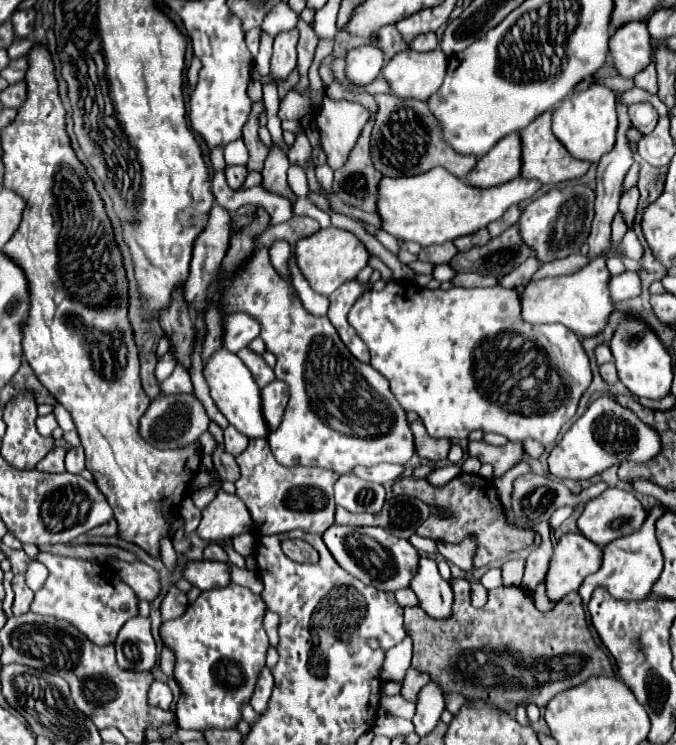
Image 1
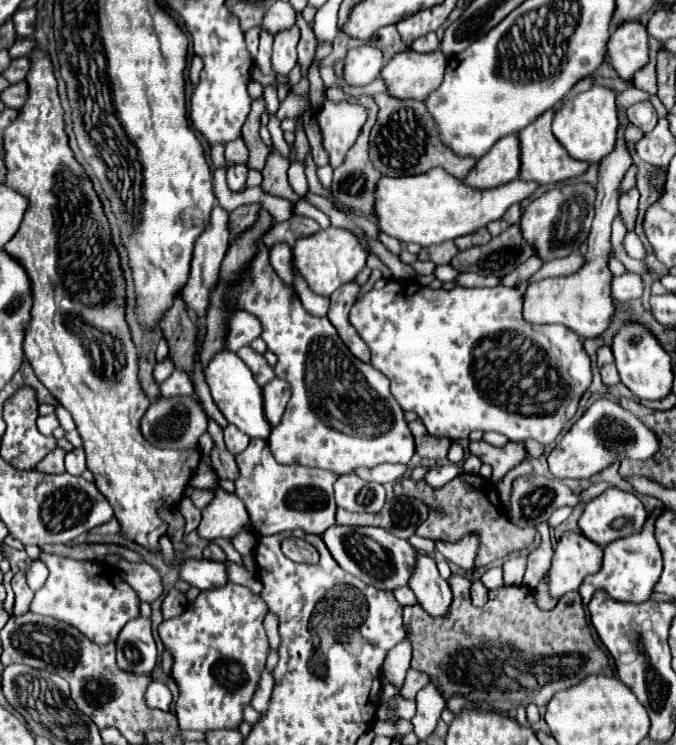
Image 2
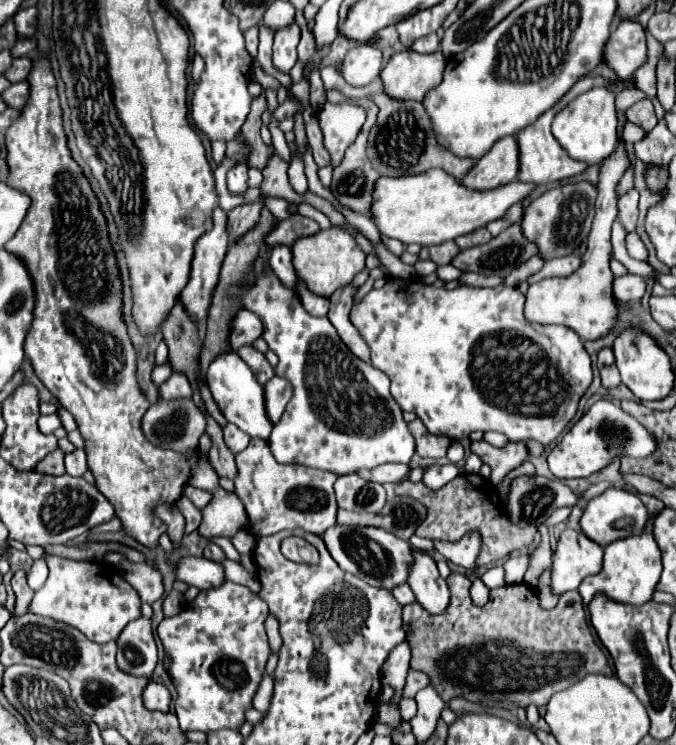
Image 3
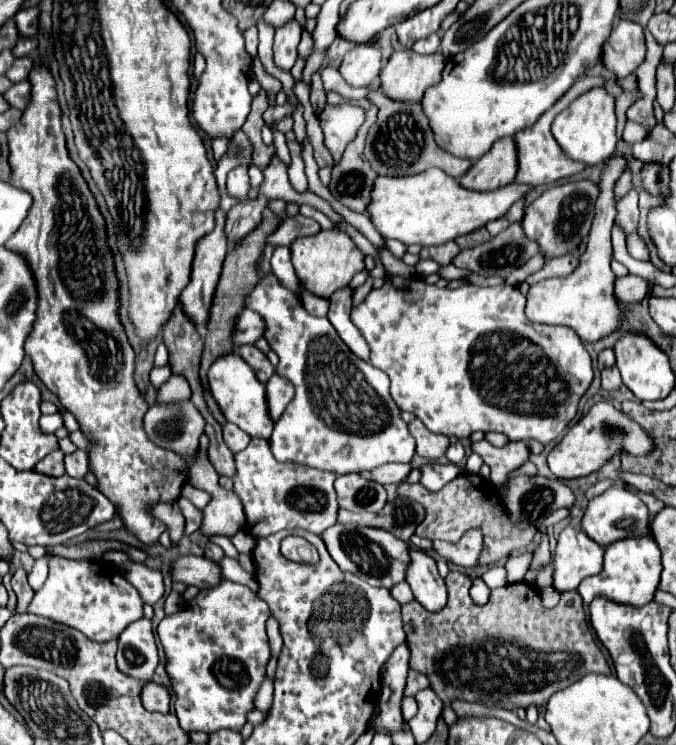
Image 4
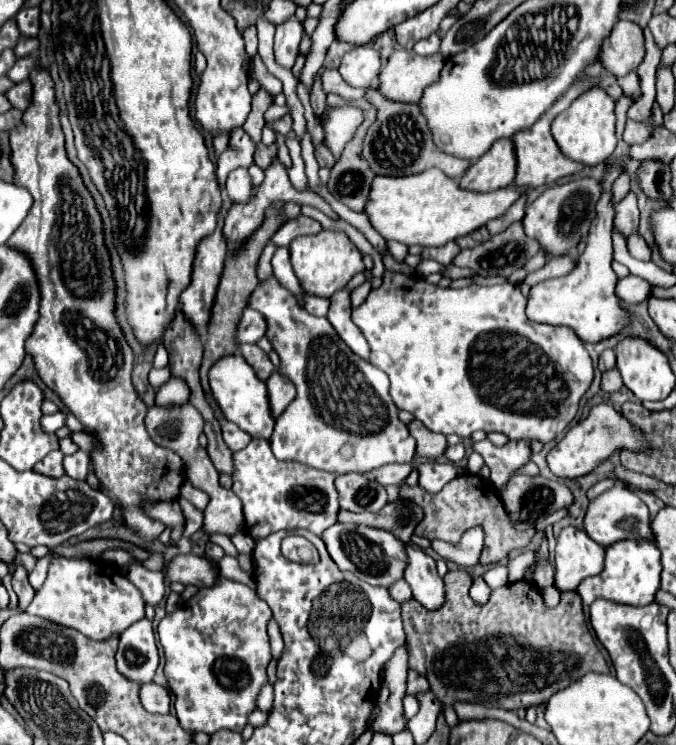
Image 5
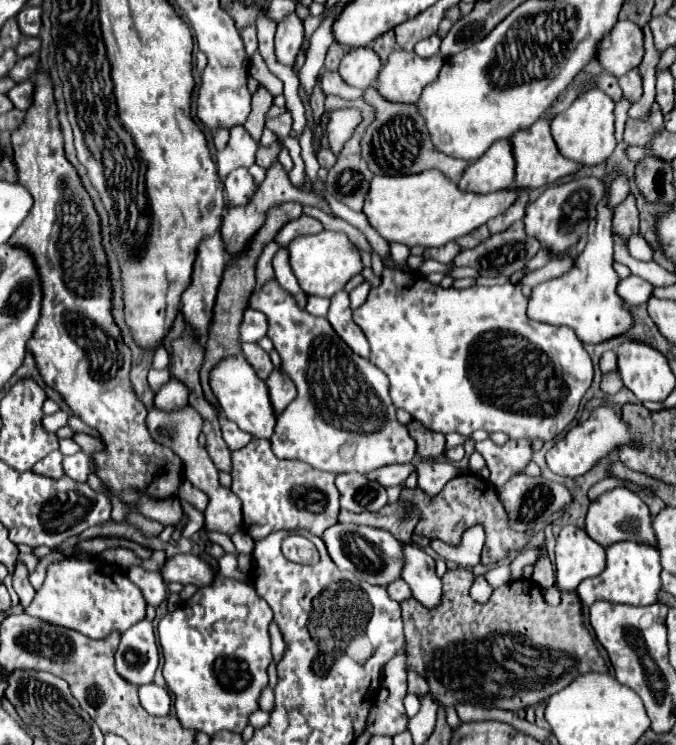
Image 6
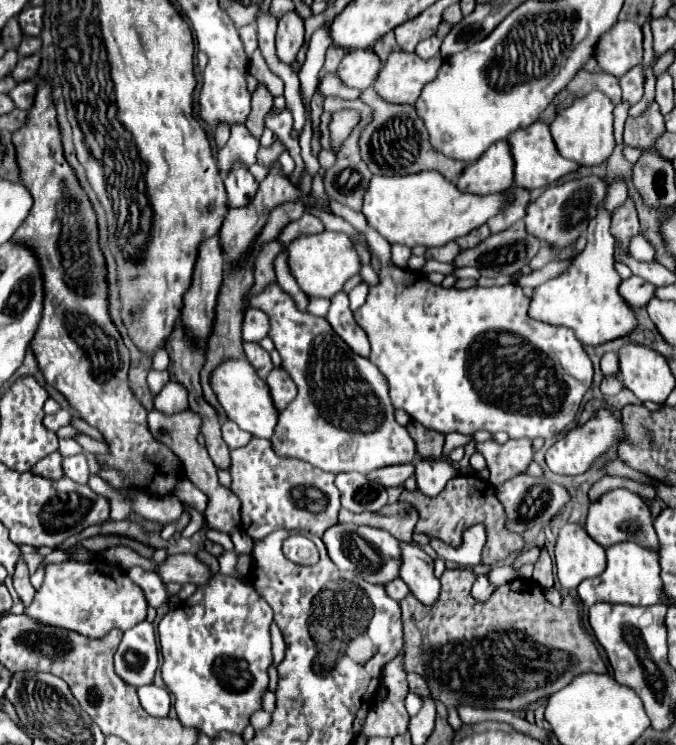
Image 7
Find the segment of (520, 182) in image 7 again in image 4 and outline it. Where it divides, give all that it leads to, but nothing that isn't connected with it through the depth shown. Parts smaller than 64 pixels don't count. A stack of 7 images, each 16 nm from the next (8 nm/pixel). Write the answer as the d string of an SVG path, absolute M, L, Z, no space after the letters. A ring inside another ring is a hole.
M584 75L580 77L580 80L577 80L549 110L538 118L538 122L534 126L530 126L530 128L526 128L526 130L522 130L522 132L518 132L514 136L516 148L518 148L518 176L516 176L516 182L520 182L520 184L532 184L536 188L536 186L542 186L542 184L554 184L560 178L574 176L574 174L578 174L584 168L584 164L580 164L580 162L570 160L568 156L564 156L564 152L560 150L560 146L556 144L556 140L552 136L551 124L554 118L568 108L570 103L580 94L595 86L601 87L602 84L603 79L600 76Z

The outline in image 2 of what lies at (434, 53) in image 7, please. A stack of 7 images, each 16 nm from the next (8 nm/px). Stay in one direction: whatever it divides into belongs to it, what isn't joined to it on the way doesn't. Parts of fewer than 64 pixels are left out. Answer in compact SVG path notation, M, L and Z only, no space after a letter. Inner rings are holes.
M432 32L432 34L426 34L426 36L418 38L418 40L414 40L414 44L412 44L410 48L416 50L416 52L422 52L422 54L428 54L428 52L438 50L438 46L440 46L440 40L438 40L438 36Z

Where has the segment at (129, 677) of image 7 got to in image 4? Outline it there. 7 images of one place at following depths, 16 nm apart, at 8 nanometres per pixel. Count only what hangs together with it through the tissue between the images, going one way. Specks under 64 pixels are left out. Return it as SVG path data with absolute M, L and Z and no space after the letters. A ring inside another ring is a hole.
M148 618L132 622L118 638L118 670L140 682L150 682L158 666L158 648Z

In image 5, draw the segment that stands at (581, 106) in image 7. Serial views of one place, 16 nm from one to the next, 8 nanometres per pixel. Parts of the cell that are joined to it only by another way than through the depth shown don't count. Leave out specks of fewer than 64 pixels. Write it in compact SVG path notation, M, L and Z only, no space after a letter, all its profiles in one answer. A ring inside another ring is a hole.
M592 88L584 94L580 94L572 106L564 112L560 112L552 122L552 136L560 148L560 152L576 162L582 162L586 166L594 166L600 162L606 162L610 154L616 148L616 136L614 136L614 100L600 92L600 88Z

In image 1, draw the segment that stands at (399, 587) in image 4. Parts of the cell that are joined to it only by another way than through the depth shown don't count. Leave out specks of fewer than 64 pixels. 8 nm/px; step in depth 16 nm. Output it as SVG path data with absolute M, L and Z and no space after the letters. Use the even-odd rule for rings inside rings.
M400 588L400 590L394 592L394 596L396 596L396 600L398 600L398 604L402 608L404 606L416 606L418 604L418 600L416 600L416 596L414 596L414 592L410 588Z

